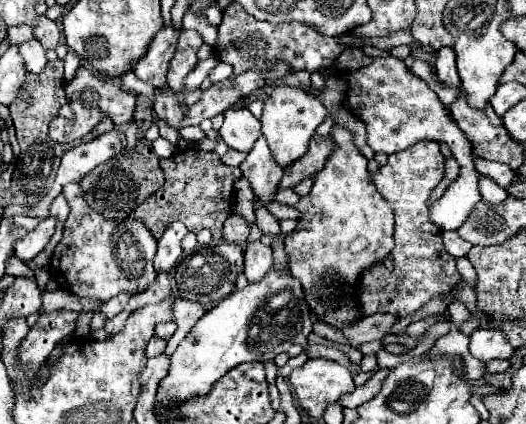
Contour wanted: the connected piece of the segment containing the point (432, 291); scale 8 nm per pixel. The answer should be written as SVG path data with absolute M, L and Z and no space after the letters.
M417 142L407 150L395 152L389 156L387 164L377 172L371 172L371 180L381 192L381 196L395 210L395 248L393 254L379 266L371 266L357 286L359 304L365 316L371 314L395 314L399 318L415 314L421 306L425 306L433 296L445 296L447 302L453 302L453 290L463 282L455 268L455 258L447 254L441 230L431 224L427 200L431 190L443 178L445 158L439 152L437 142Z

